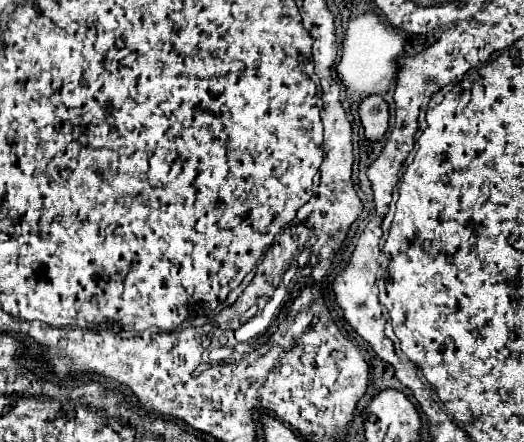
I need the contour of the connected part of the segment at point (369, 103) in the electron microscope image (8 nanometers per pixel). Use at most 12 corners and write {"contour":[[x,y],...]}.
{"contour":[[380,95],[360,103],[360,121],[368,141],[388,131],[388,105]]}

